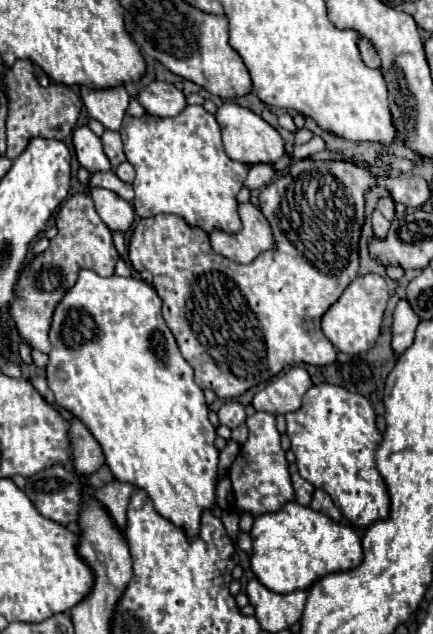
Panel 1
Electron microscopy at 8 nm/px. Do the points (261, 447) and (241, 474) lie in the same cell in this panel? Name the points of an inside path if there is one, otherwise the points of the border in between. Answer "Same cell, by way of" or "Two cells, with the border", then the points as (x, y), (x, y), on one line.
Same cell, by way of (252, 454)

